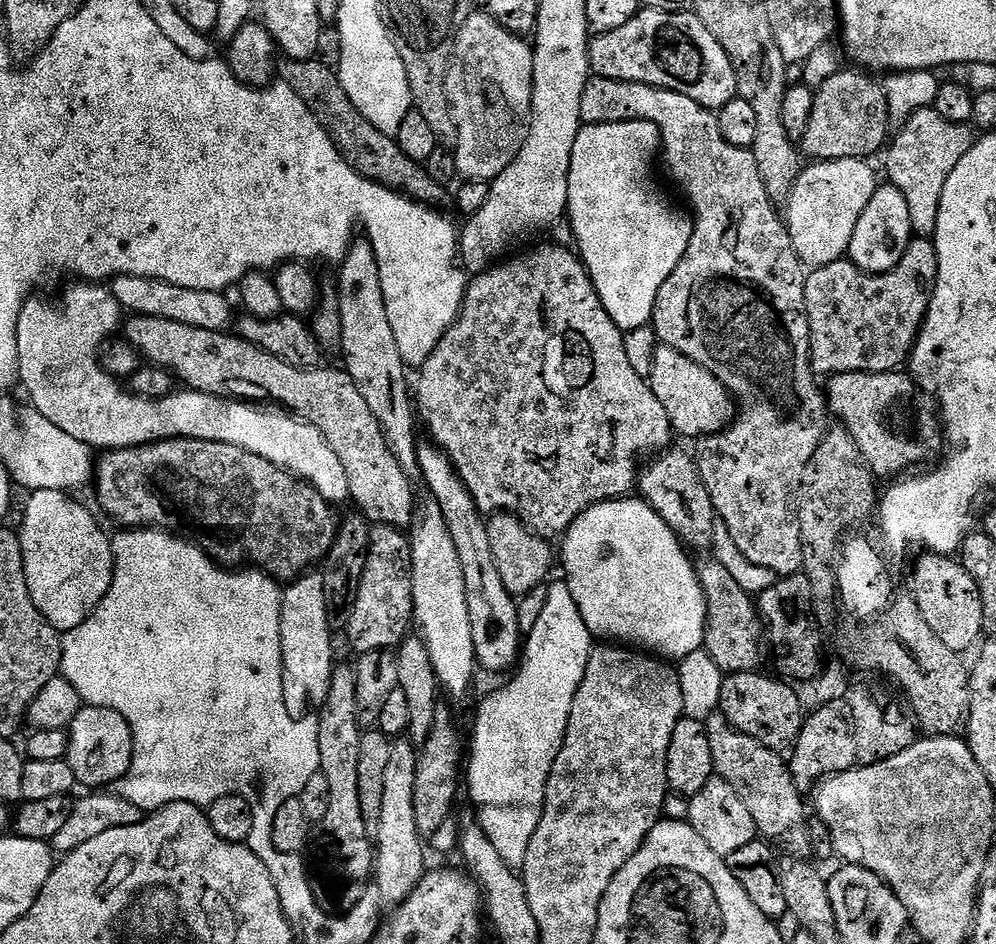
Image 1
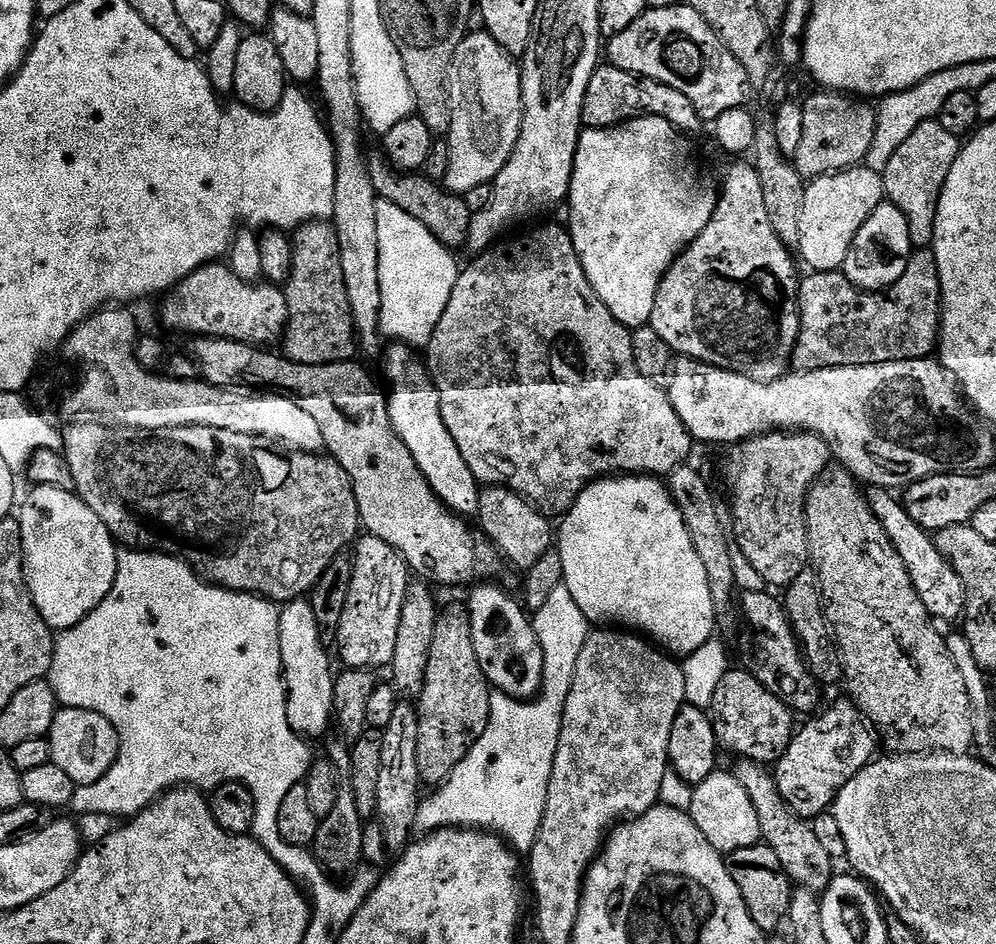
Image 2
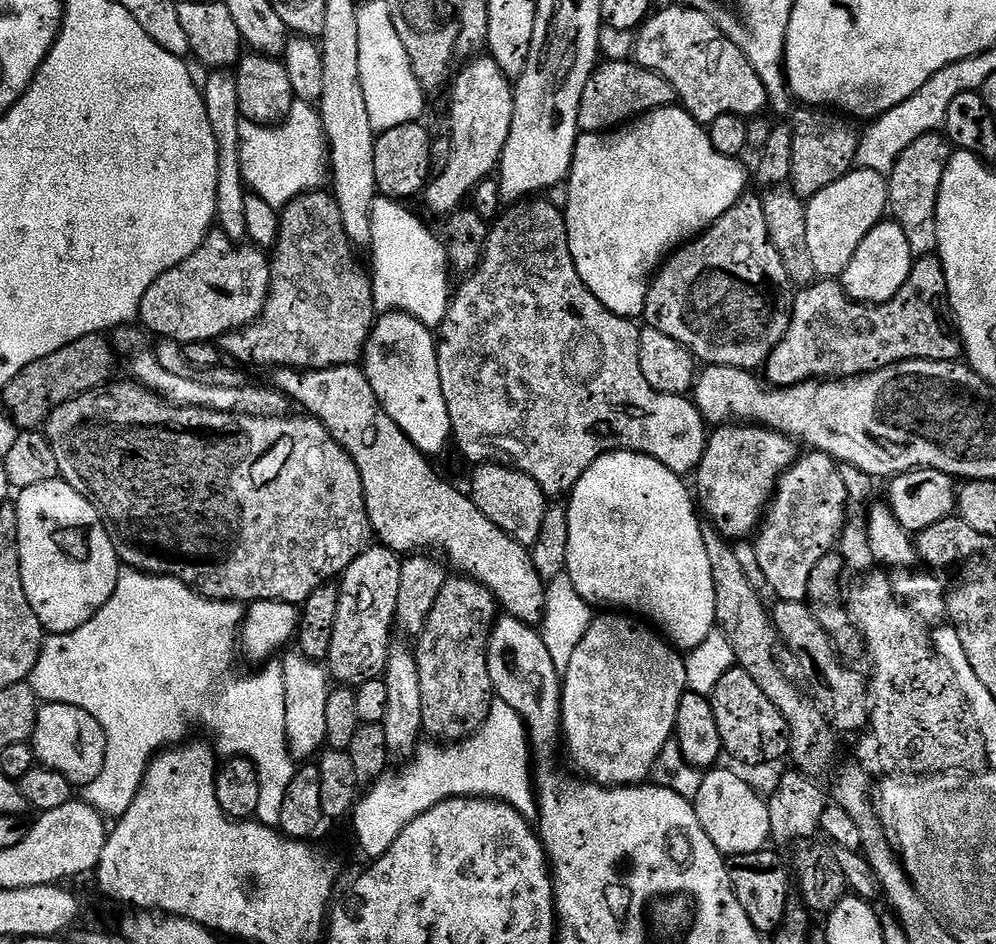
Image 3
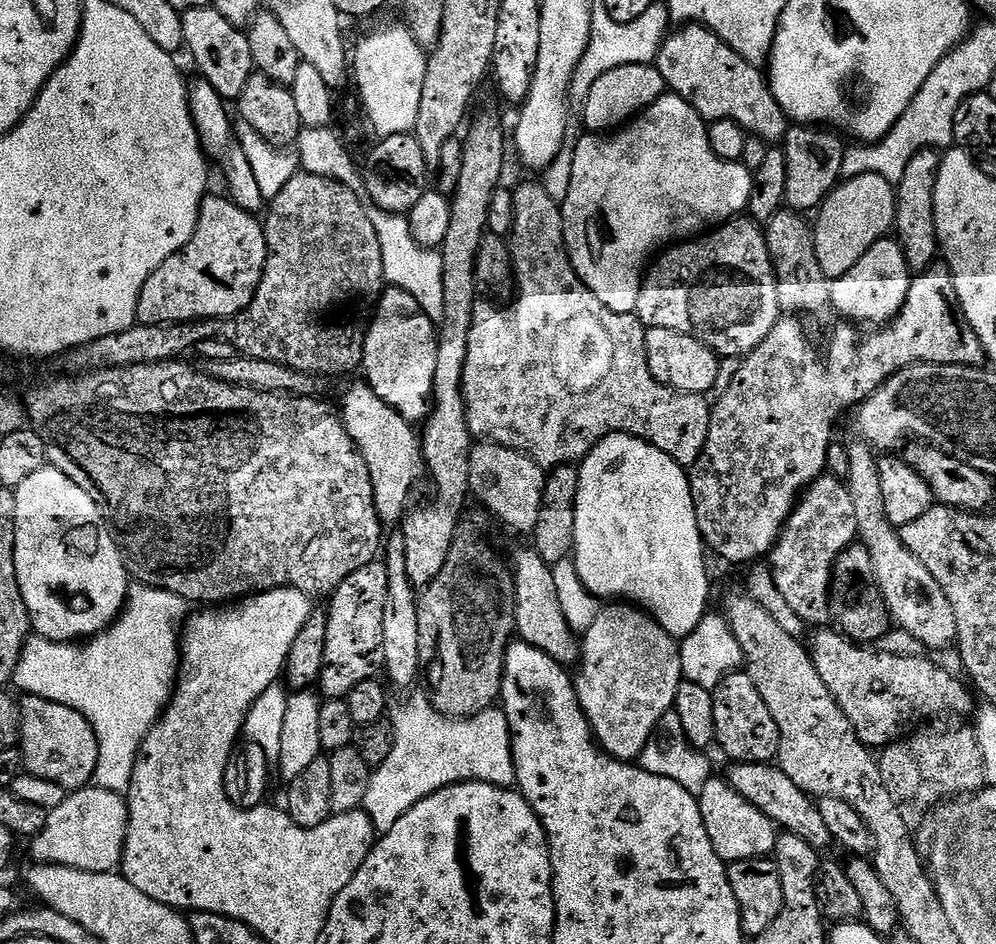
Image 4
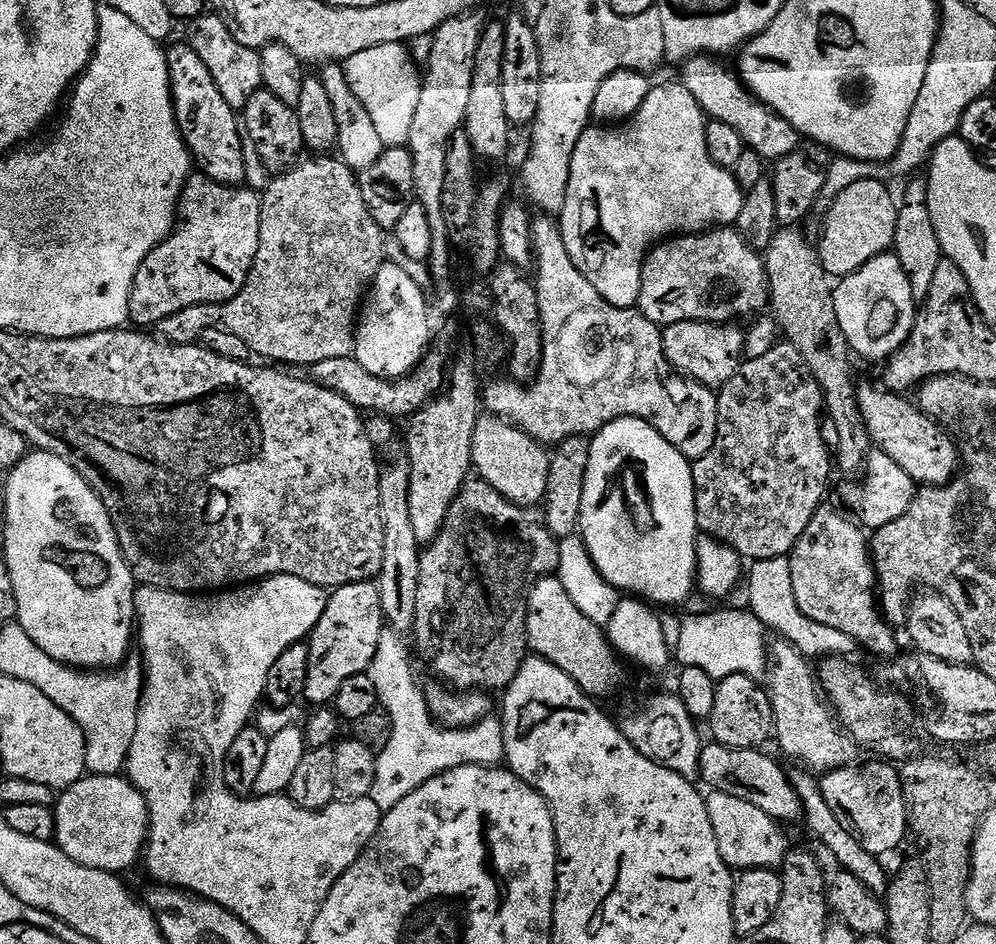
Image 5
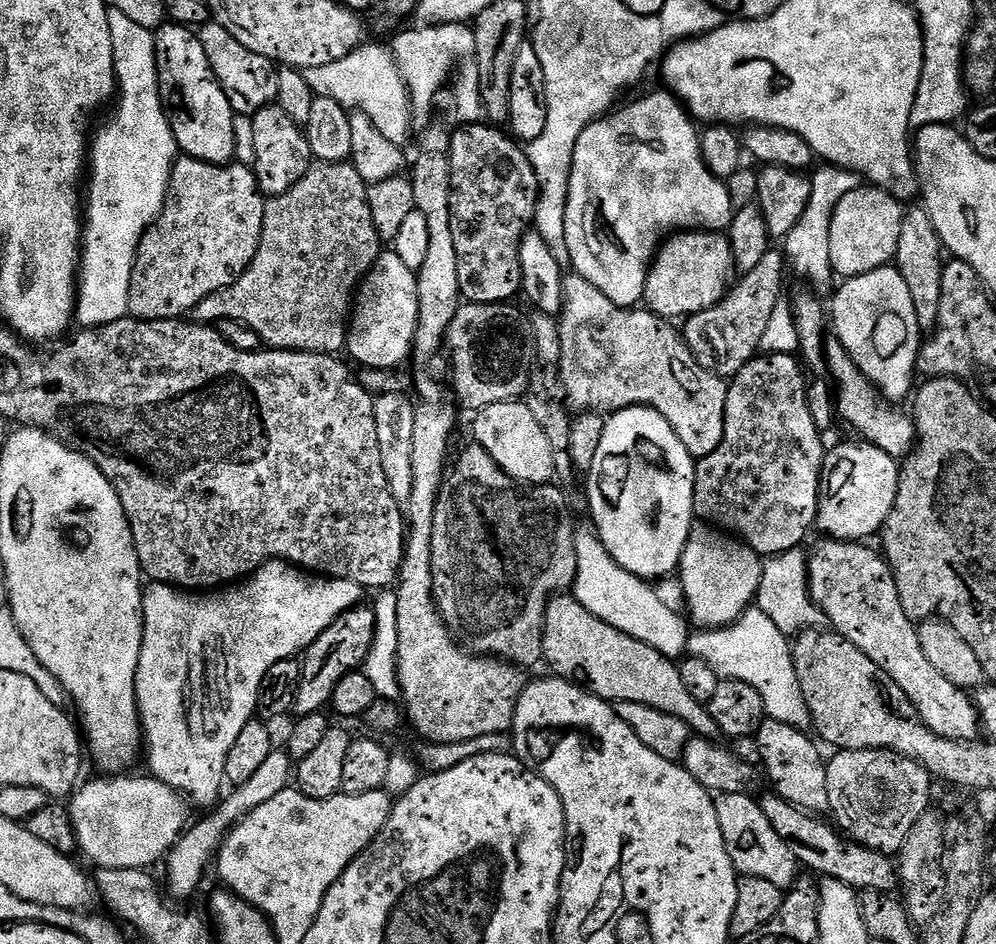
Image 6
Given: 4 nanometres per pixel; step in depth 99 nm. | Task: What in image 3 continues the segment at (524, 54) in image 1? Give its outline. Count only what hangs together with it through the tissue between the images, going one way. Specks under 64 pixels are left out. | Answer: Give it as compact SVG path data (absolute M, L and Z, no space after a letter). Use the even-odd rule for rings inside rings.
M472 58L465 64L468 65L457 76L455 73L450 84L452 149L448 152L448 165L441 170L440 176L431 177L422 193L429 210L437 212L440 218L457 211L469 199L472 189L497 171L514 118L513 81L498 70L491 58Z

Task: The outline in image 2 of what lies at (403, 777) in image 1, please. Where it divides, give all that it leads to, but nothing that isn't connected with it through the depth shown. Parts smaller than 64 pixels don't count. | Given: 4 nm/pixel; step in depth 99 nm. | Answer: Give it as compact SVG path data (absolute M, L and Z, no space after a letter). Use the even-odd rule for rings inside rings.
M397 703L390 726L383 728L382 762L378 779L376 818L389 851L403 851L411 841L422 781L418 774L418 714L411 703Z

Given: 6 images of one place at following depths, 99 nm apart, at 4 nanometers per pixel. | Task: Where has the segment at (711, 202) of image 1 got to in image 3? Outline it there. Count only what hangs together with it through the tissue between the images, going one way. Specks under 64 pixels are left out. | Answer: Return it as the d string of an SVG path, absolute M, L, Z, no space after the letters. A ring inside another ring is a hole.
M608 60L597 67L586 82L586 90L582 90L582 102L578 106L578 126L581 133L612 130L621 123L620 112L643 114L653 108L675 105L677 100L674 86L670 86L670 82L666 82L666 78L658 73L628 60ZM745 194L707 232L665 259L649 283L642 320L647 327L662 330L662 334L670 334L670 338L682 342L705 365L760 370L790 326L793 299L794 285L768 236L763 199ZM826 452L805 453L781 474L754 536L758 563L776 600L803 601L807 597L810 574L818 558L837 547L844 525L850 520L850 501L839 474L839 463Z

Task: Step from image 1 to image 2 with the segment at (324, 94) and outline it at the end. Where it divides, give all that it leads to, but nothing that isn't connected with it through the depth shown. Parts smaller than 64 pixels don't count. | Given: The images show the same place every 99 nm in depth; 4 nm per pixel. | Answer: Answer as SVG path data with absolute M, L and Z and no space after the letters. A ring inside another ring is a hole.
M383 151L369 155L366 160L370 182L374 182L377 197L385 204L398 206L398 210L406 210L410 218L418 218L438 242L442 242L453 250L463 249L468 243L468 227L472 221L470 206L466 206L463 195L445 190L439 183L427 180L424 174L401 174L395 171L388 162Z

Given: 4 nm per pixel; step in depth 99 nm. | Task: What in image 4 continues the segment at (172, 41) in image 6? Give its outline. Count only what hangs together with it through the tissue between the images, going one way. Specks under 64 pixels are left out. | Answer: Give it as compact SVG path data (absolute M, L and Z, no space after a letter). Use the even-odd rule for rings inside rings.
M196 78L193 84L191 81L187 85L186 97L189 100L190 114L193 116L192 125L197 128L197 133L200 135L204 155L209 161L217 160L221 170L224 171L229 199L252 215L261 213L265 209L266 201L261 187L258 186L258 178L254 178L254 170L250 170L250 158L246 158L244 147L240 145L237 133L234 131L234 124L232 128L232 120L228 117L229 105L218 94L218 90L214 90L214 86L210 86L210 82L206 82L203 78Z

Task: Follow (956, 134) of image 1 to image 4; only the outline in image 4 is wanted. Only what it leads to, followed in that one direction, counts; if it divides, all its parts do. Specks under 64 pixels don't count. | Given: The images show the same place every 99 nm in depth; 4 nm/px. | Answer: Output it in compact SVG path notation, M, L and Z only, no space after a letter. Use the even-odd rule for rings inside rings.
M927 148L906 166L906 174L902 174L896 189L896 223L894 225L895 239L900 241L900 248L909 269L913 273L924 272L931 264L937 263L940 243L936 237L936 223L934 222L934 190L938 186L938 170L940 169L941 153L934 148Z

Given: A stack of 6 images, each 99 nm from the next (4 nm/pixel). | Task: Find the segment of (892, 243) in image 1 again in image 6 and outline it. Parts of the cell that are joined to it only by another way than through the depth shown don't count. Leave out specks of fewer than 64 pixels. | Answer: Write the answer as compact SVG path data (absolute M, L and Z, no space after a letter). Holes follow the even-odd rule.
M889 266L845 279L841 284L844 285L837 290L832 308L830 304L830 324L836 327L835 339L846 346L858 370L880 389L885 400L907 401L914 388L912 379L918 376L916 356L920 353L922 333L906 281L895 266Z

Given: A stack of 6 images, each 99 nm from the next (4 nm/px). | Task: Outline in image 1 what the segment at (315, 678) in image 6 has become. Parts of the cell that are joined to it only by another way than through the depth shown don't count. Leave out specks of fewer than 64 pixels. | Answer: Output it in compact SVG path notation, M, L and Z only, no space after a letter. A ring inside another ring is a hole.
M377 524L368 534L368 561L356 601L348 614L346 633L357 653L370 650L392 650L409 635L414 624L412 611L412 546L399 528Z

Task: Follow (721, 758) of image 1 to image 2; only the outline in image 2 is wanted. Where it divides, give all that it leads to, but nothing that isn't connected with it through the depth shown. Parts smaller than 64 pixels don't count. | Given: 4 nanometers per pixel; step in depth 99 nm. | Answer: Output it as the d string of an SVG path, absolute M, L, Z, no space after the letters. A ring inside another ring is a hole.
M743 758L735 761L734 774L742 786L746 786L746 794L750 794L750 802L754 802L754 810L758 810L760 835L774 854L778 854L778 862L782 862L782 870L792 880L796 888L805 888L810 892L822 894L832 884L834 862L826 849L818 842L811 823L803 820L792 807L783 800L778 792L773 773L767 767L753 760Z

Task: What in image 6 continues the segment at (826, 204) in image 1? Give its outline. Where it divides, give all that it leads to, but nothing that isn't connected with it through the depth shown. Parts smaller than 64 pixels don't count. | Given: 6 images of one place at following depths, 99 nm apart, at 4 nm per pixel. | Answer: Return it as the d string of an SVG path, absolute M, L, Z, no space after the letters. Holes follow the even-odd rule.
M861 186L858 190L846 194L846 198L838 202L838 210L834 210L834 218L830 222L830 266L833 273L840 278L851 278L870 274L870 270L889 267L896 259L905 211L905 205L882 188Z

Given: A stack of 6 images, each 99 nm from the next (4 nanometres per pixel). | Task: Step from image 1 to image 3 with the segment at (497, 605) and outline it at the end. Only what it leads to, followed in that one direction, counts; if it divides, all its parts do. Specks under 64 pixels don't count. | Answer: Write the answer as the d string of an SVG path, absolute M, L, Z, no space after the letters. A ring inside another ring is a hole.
M386 312L377 319L364 348L362 367L378 402L394 418L398 430L422 455L437 458L452 440L452 423L438 374L438 340L433 329L405 312ZM501 615L493 623L492 636L488 640L488 673L493 693L524 719L524 726L528 729L528 743L535 759L536 756L540 760L554 759L556 747L559 749L562 744L562 676L557 672L554 658L550 658L550 650L546 650L539 631L518 618Z

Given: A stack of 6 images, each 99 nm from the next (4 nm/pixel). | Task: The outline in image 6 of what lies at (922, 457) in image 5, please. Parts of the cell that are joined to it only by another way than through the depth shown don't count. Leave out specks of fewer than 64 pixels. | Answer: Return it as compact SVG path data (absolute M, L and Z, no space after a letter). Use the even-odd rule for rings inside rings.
M825 339L824 362L831 387L834 389L834 403L839 419L845 420L860 435L857 437L886 450L886 454L897 458L907 456L912 451L916 438L916 425L911 415L905 409L904 412L900 409L903 407L881 396L880 389L870 382L870 378L866 378L866 374L862 374L862 370L858 370L854 358L850 358L846 346L842 346L840 340Z

